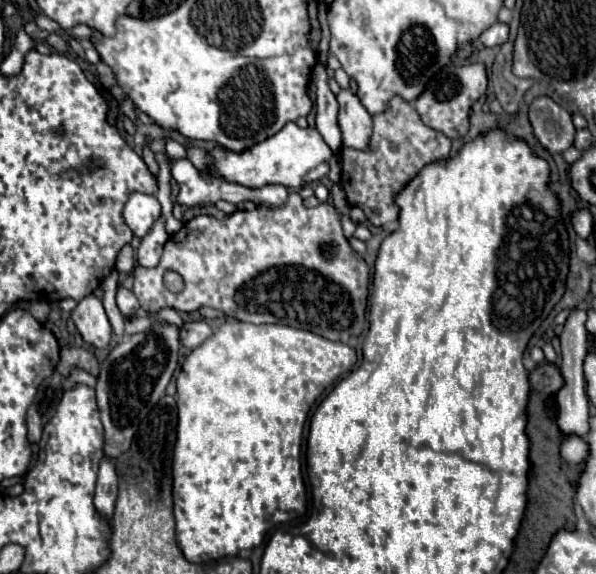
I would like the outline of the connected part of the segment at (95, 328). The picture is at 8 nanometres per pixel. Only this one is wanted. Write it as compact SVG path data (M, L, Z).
M87 295L71 311L71 317L81 333L83 341L97 349L107 349L111 343L111 323L105 315L101 301L95 295Z

